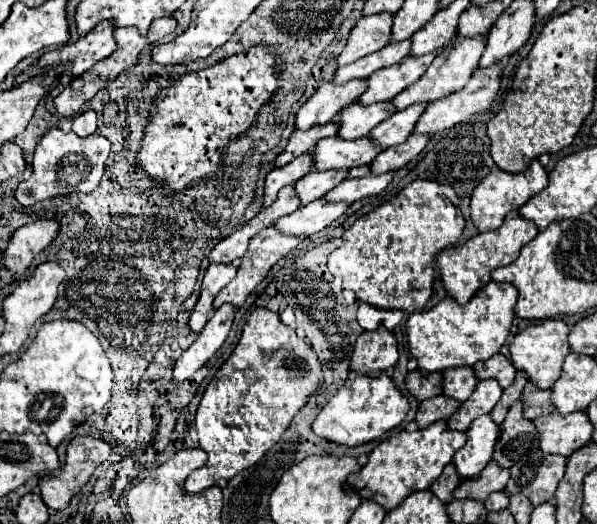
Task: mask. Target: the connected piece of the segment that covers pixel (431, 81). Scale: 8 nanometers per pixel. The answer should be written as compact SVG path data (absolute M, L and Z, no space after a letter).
M475 38L475 40L455 40L455 48L451 52L443 52L441 56L437 56L433 60L433 64L427 68L427 72L411 86L407 88L407 92L401 92L397 94L391 104L395 106L395 110L405 110L413 104L419 104L419 102L425 102L425 104L431 104L435 100L441 100L445 96L451 96L455 92L459 92L471 78L471 74L475 72L475 64L479 62L479 52L483 52L483 38Z

